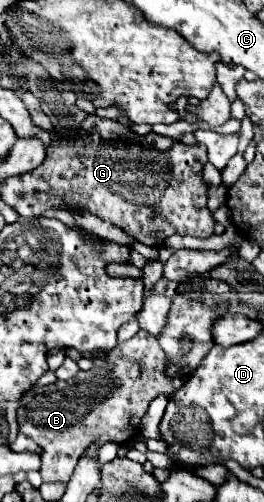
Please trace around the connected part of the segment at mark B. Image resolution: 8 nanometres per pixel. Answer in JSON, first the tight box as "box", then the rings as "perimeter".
{"box":[17,330,183,482],"perimeter":[[[139,330],[133,338],[113,348],[107,362],[113,366],[115,378],[113,372],[101,368],[93,368],[89,372],[79,370],[75,378],[67,382],[59,380],[55,384],[55,392],[29,390],[25,396],[21,396],[17,408],[19,432],[33,438],[43,448],[43,482],[69,482],[77,460],[95,438],[101,442],[129,442],[131,432],[133,436],[137,434],[149,402],[159,394],[171,396],[177,388],[181,388],[183,382],[183,378],[169,380],[169,376],[165,376],[165,352],[157,344],[157,338],[145,330]]]}

